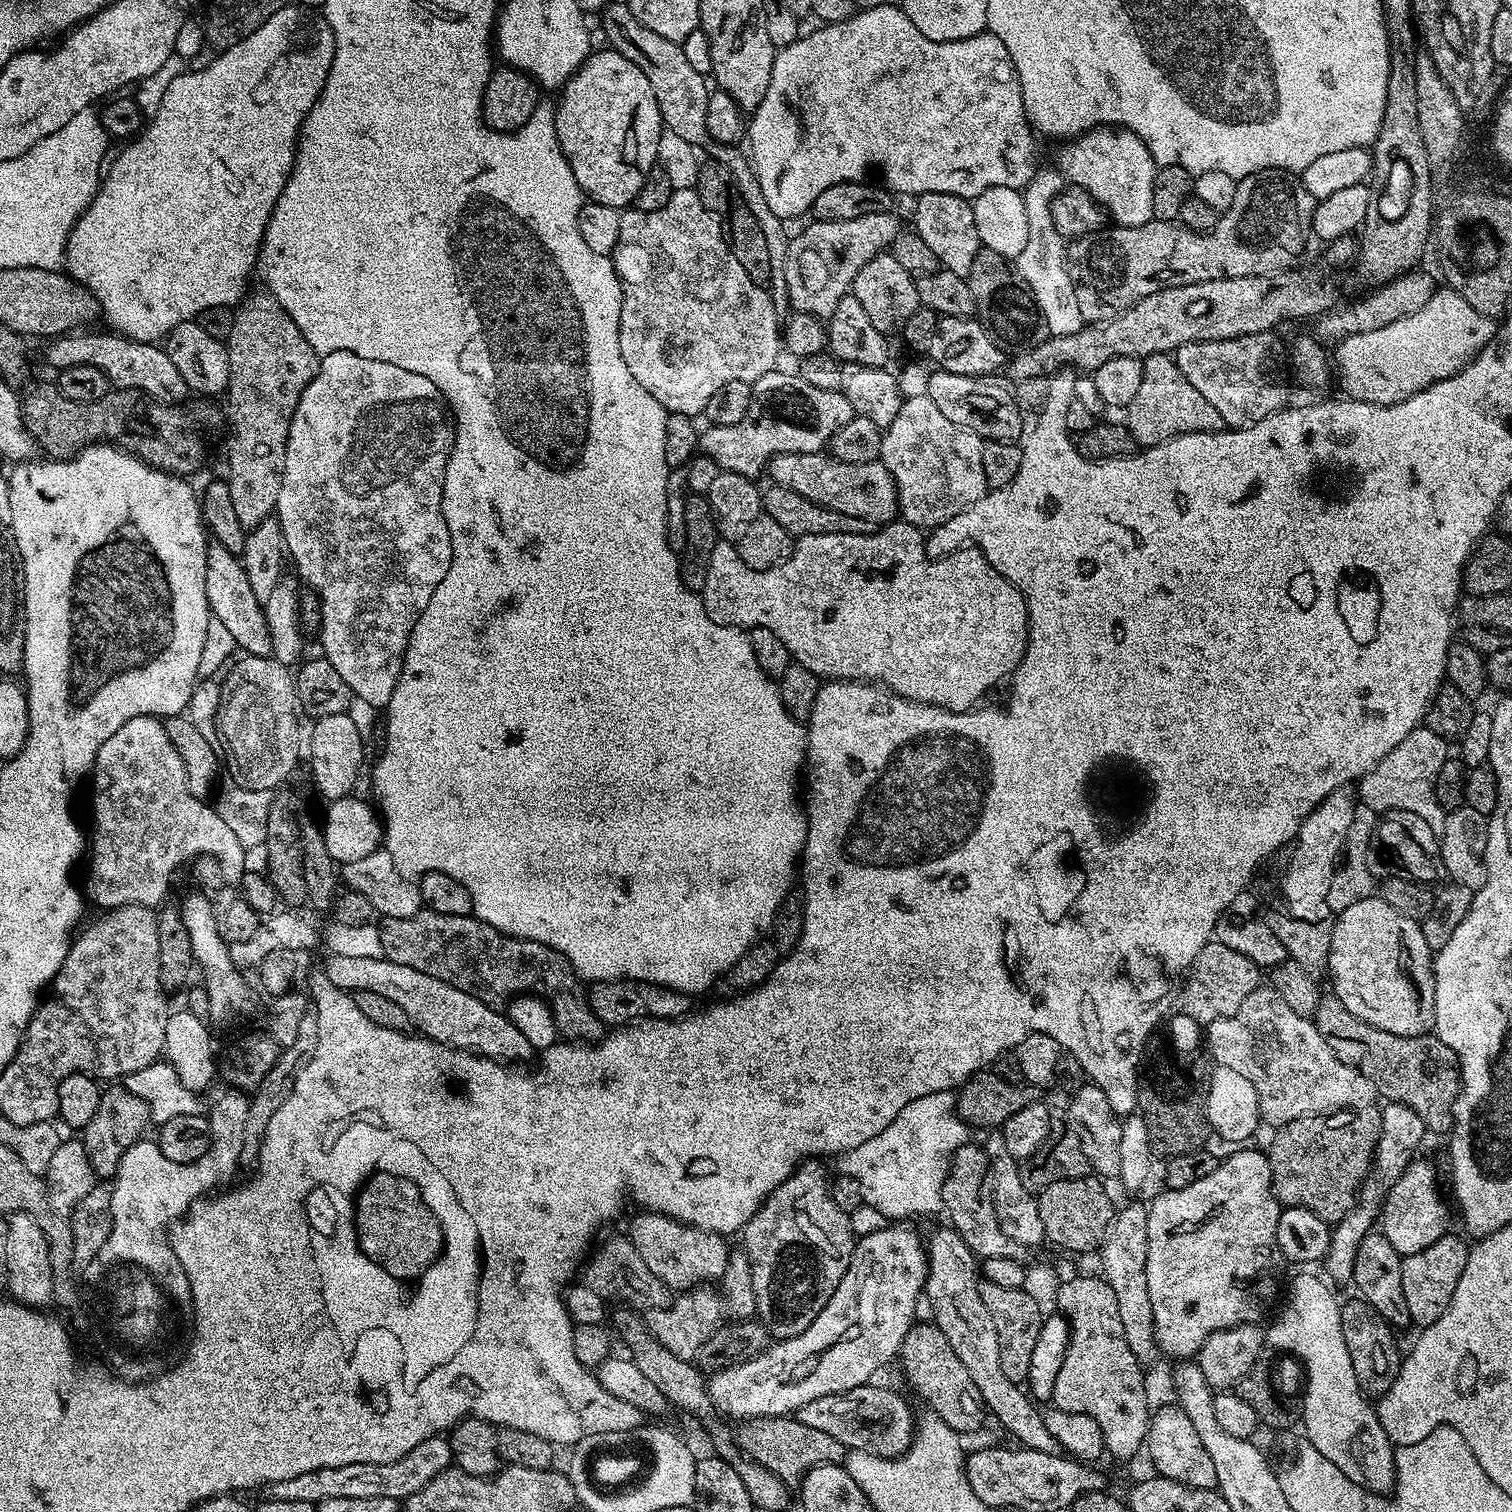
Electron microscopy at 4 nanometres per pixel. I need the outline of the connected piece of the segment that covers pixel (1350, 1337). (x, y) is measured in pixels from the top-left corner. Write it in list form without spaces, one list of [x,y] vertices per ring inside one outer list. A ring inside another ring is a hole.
[[[1355,1298],[1347,1304],[1341,1303],[1342,1335],[1345,1338],[1346,1348],[1353,1362],[1354,1374],[1357,1378],[1359,1391],[1372,1398],[1379,1398],[1394,1386],[1396,1376],[1400,1372],[1402,1351],[1396,1345],[1397,1333],[1391,1324],[1387,1324],[1374,1310],[1374,1306],[1367,1304],[1363,1298]],[[1396,1335],[1396,1336],[1395,1336]],[[1372,1395],[1372,1396],[1371,1396]]]

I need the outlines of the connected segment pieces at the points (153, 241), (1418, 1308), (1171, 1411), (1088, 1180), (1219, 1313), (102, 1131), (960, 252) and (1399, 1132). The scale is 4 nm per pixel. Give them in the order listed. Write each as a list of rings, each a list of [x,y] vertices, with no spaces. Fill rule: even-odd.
[[[289,6],[270,14],[270,18],[262,22],[262,26],[242,37],[225,52],[217,54],[214,62],[206,66],[206,70],[184,70],[180,76],[174,78],[158,105],[158,112],[151,116],[146,127],[135,139],[121,147],[125,148],[117,154],[116,161],[109,163],[109,172],[102,176],[100,186],[96,189],[96,197],[89,202],[88,209],[76,219],[64,251],[63,267],[67,275],[78,281],[83,288],[90,290],[90,294],[100,304],[103,323],[108,323],[105,325],[111,331],[121,336],[129,336],[143,344],[160,342],[167,337],[170,330],[174,330],[174,326],[187,320],[196,320],[201,312],[214,306],[236,306],[245,299],[249,291],[248,275],[251,272],[253,275],[260,259],[260,244],[264,241],[264,231],[296,160],[296,141],[300,139],[308,111],[324,89],[330,66],[334,62],[335,49],[334,34],[319,11],[307,6]]]
[[[1449,1234],[1438,1238],[1434,1246],[1426,1246],[1426,1250],[1418,1250],[1418,1254],[1410,1254],[1402,1259],[1402,1291],[1406,1298],[1406,1306],[1410,1309],[1412,1324],[1417,1329],[1428,1328],[1450,1306],[1450,1298],[1454,1298],[1454,1290],[1458,1286],[1458,1278],[1462,1278],[1462,1270],[1466,1270],[1469,1241]]]
[[[1169,1402],[1151,1413],[1148,1421],[1148,1439],[1146,1453],[1152,1459],[1155,1475],[1165,1476],[1174,1482],[1182,1482],[1186,1486],[1199,1488],[1216,1488],[1214,1474],[1214,1458],[1210,1458],[1206,1446],[1202,1446],[1202,1438],[1198,1438],[1198,1430],[1194,1430],[1194,1422],[1180,1409],[1179,1404]]]
[[[1092,1174],[1046,1186],[1038,1196],[1038,1214],[1042,1214],[1045,1241],[1073,1254],[1093,1251],[1104,1239],[1106,1226],[1110,1226],[1114,1215],[1112,1200],[1104,1186],[1105,1181]]]
[[[1244,1146],[1233,1156],[1228,1156],[1219,1161],[1216,1169],[1206,1178],[1194,1182],[1191,1186],[1181,1188],[1168,1188],[1160,1192],[1153,1198],[1152,1204],[1147,1205],[1148,1209],[1148,1249],[1146,1250],[1146,1286],[1150,1289],[1150,1310],[1154,1312],[1154,1326],[1156,1327],[1156,1347],[1161,1353],[1168,1356],[1177,1356],[1175,1359],[1180,1362],[1187,1361],[1195,1357],[1200,1351],[1200,1347],[1214,1334],[1223,1328],[1233,1328],[1239,1324],[1254,1324],[1263,1321],[1263,1316],[1267,1314],[1268,1307],[1276,1300],[1276,1295],[1280,1292],[1280,1264],[1282,1257],[1278,1246],[1278,1218],[1282,1211],[1282,1206],[1276,1200],[1276,1195],[1272,1193],[1272,1171],[1268,1161],[1267,1151]]]
[[[108,1086],[101,1091],[98,1111],[82,1129],[84,1148],[88,1152],[90,1166],[96,1178],[112,1178],[121,1171],[133,1146],[141,1143],[143,1136],[140,1135],[147,1124],[150,1124],[148,1107],[142,1098],[138,1098],[138,1094],[134,1094],[126,1086]]]
[[[923,192],[915,197],[916,213],[913,214],[914,231],[920,235],[922,242],[930,246],[934,258],[938,258],[941,269],[962,277],[970,274],[974,258],[981,250],[978,238],[978,225],[974,222],[974,210],[965,197],[949,192]]]
[[[1389,1101],[1381,1107],[1380,1132],[1376,1143],[1375,1154],[1368,1176],[1361,1184],[1357,1204],[1348,1212],[1348,1216],[1339,1221],[1329,1235],[1328,1251],[1325,1253],[1324,1266],[1328,1270],[1327,1277],[1338,1282],[1349,1283],[1352,1278],[1354,1260],[1357,1258],[1358,1246],[1362,1238],[1373,1229],[1378,1218],[1384,1195],[1401,1177],[1402,1171],[1415,1155],[1415,1148],[1427,1135],[1427,1125],[1414,1110],[1402,1103]]]

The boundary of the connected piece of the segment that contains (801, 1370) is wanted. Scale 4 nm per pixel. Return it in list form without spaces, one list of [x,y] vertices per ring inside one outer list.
[[[894,1222],[886,1224],[877,1231],[861,1237],[854,1245],[851,1256],[850,1266],[846,1270],[846,1274],[842,1278],[842,1282],[838,1282],[838,1290],[834,1290],[834,1294],[830,1298],[830,1302],[826,1302],[826,1306],[822,1310],[822,1314],[818,1314],[818,1318],[814,1318],[814,1322],[810,1326],[806,1326],[806,1330],[802,1330],[802,1334],[798,1334],[789,1340],[782,1340],[773,1343],[765,1352],[758,1354],[752,1360],[747,1360],[741,1364],[735,1364],[729,1368],[723,1368],[720,1372],[711,1373],[710,1379],[707,1381],[707,1389],[709,1398],[715,1411],[721,1417],[736,1420],[735,1422],[743,1422],[745,1420],[753,1420],[759,1416],[787,1416],[795,1414],[799,1408],[806,1406],[806,1402],[814,1402],[814,1398],[824,1398],[826,1394],[838,1394],[846,1390],[854,1390],[858,1386],[869,1383],[873,1379],[872,1376],[879,1370],[883,1364],[888,1364],[897,1359],[900,1354],[900,1347],[906,1338],[906,1334],[912,1329],[914,1321],[917,1319],[916,1303],[918,1298],[925,1291],[925,1280],[928,1270],[928,1256],[925,1252],[925,1242],[921,1233],[915,1232],[914,1229],[908,1228],[905,1223]]]

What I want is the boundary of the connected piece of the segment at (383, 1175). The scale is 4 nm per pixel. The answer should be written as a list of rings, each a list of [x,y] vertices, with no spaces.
[[[375,1172],[373,1176],[369,1176],[355,1197],[354,1219],[356,1242],[360,1249],[395,1280],[407,1282],[412,1277],[412,1272],[420,1272],[420,1268],[428,1264],[428,1256],[436,1252],[436,1228],[432,1228],[432,1220],[424,1220],[424,1212],[420,1212],[420,1204],[416,1204],[416,1191],[410,1186],[407,1175],[395,1176],[389,1172]]]

